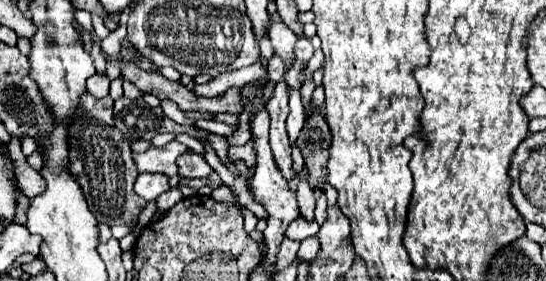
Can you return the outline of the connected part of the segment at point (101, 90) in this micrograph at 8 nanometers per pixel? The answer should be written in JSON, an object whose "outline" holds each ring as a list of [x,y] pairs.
{"outline":[[[93,75],[87,79],[87,91],[95,97],[107,97],[109,95],[109,79],[107,75]]]}

